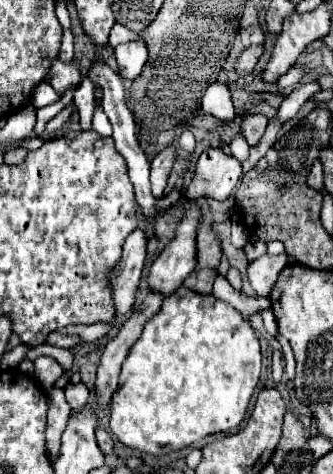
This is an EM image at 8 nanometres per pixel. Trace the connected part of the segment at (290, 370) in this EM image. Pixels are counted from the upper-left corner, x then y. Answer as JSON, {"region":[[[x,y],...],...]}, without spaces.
{"region":[[[278,334],[276,338],[282,346],[282,352],[285,358],[285,373],[287,378],[292,381],[296,375],[296,362],[293,355],[292,348],[287,339],[285,339],[281,334]]]}

